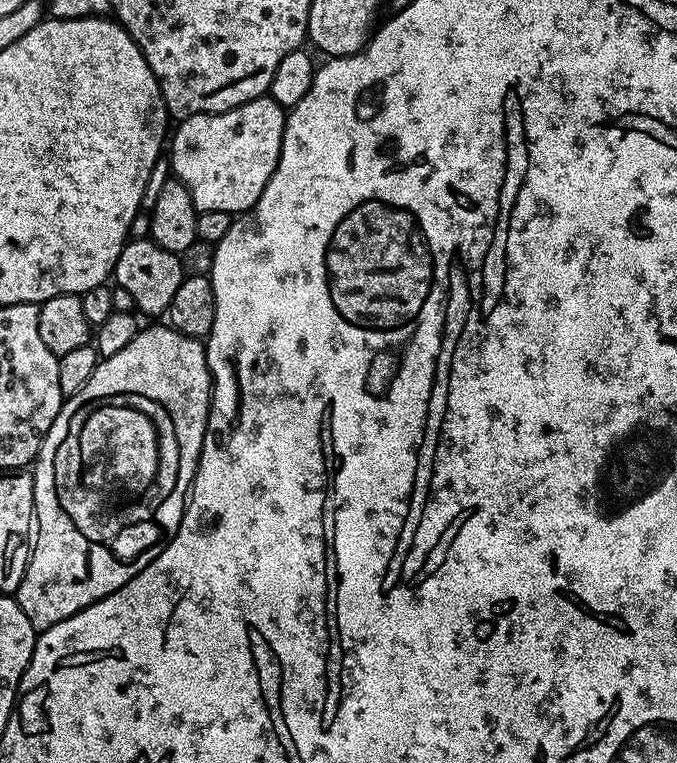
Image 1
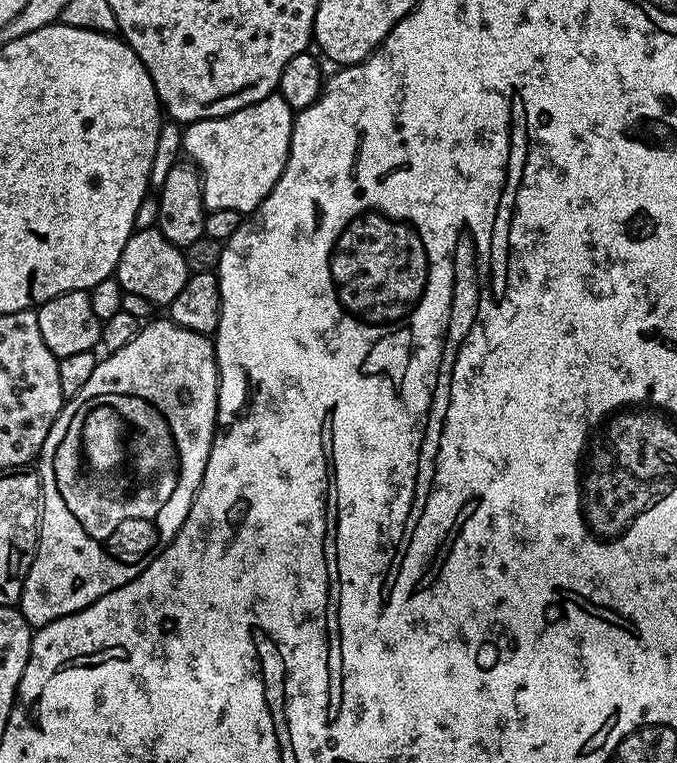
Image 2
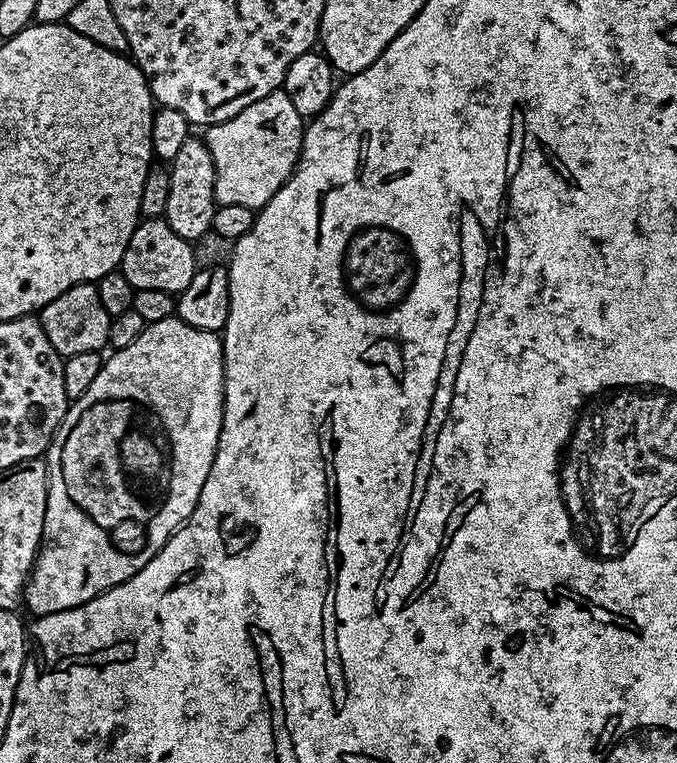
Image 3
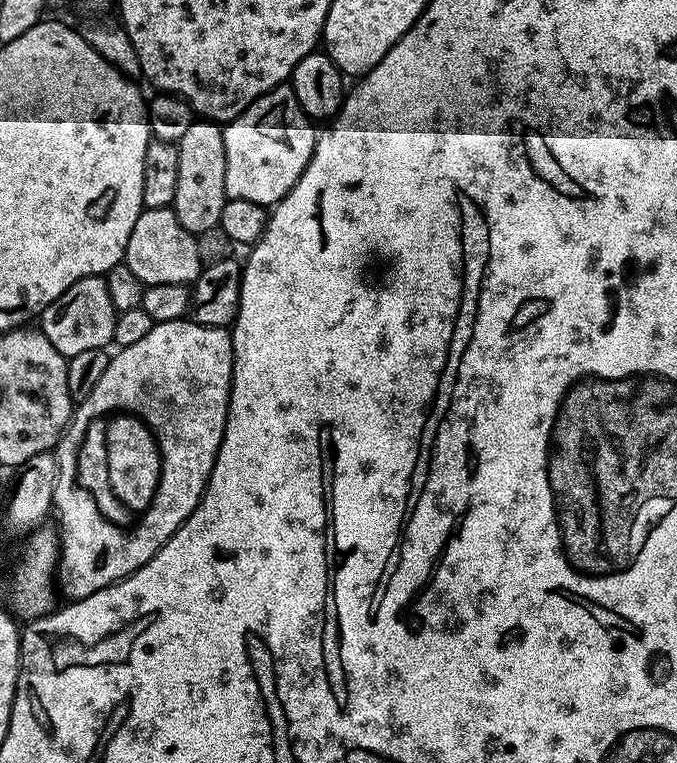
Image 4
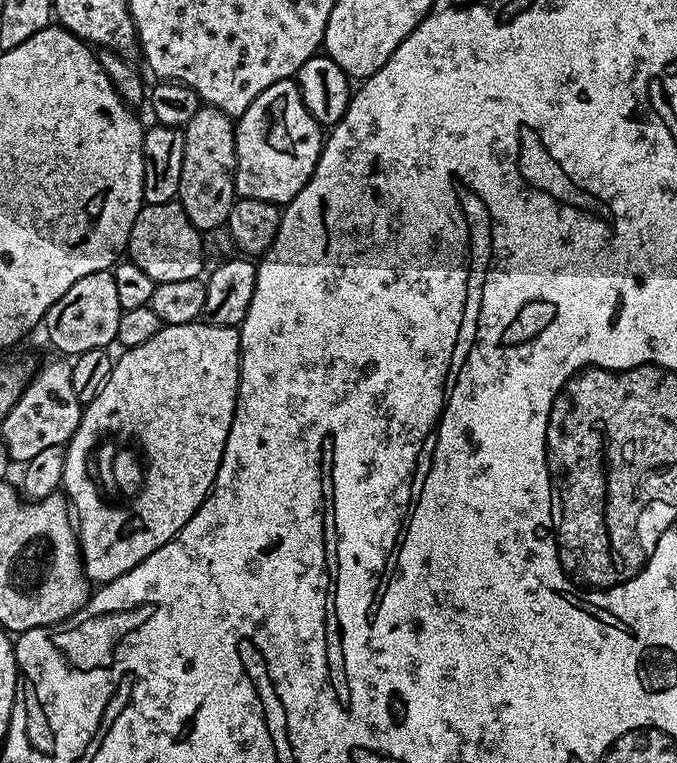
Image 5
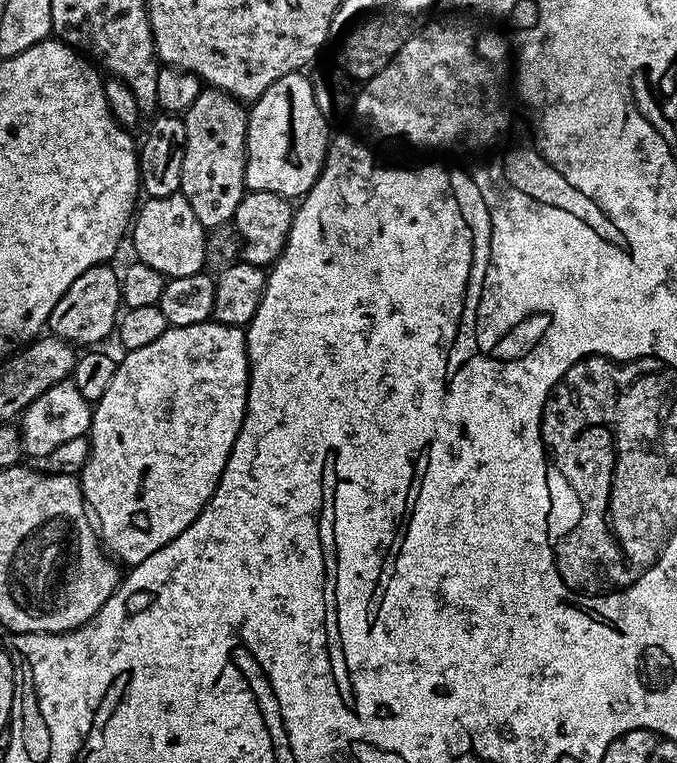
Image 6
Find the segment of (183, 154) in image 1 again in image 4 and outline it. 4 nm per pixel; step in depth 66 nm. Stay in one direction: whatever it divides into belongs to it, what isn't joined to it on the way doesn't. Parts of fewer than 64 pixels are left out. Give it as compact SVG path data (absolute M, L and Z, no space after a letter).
M288 82L262 94L245 112L227 121L223 130L228 199L265 206L275 206L302 178L318 135L317 125L304 113Z

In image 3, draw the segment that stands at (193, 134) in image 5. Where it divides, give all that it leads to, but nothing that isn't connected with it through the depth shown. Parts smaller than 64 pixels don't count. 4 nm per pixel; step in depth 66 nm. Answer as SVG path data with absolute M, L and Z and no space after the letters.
M189 138L179 147L178 154L170 162L167 169L169 178L169 198L163 219L167 220L170 230L178 234L178 238L194 242L202 238L202 234L212 231L212 219L217 210L214 182L214 158L210 154L208 145L200 138Z

